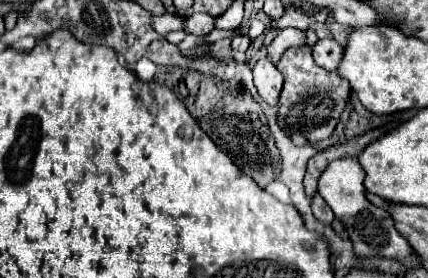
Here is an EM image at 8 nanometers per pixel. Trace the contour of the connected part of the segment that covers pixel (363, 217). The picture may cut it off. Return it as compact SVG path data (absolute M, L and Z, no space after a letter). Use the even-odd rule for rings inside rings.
M357 157L335 159L325 167L325 171L319 177L319 195L333 209L335 217L345 223L349 239L353 241L353 247L361 257L367 257L367 255L407 257L407 255L411 255L411 247L409 247L407 239L403 239L397 233L397 229L393 227L393 219L387 215L387 211L373 207L367 201L363 179L365 179L365 171L359 165Z

